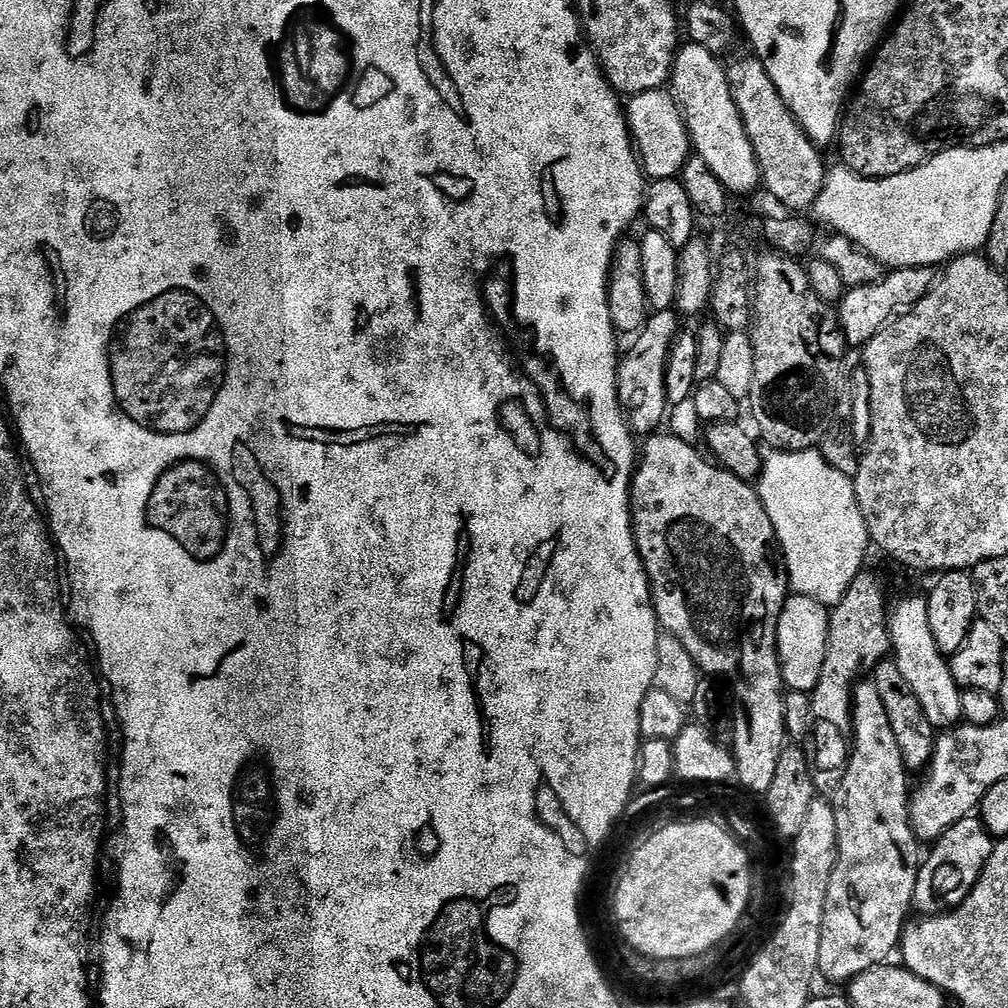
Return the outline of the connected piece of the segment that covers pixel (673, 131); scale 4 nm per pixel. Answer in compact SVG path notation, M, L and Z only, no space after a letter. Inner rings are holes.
M655 88L637 92L627 101L628 132L632 135L632 146L640 167L649 181L671 180L679 177L693 151L684 115L671 91Z

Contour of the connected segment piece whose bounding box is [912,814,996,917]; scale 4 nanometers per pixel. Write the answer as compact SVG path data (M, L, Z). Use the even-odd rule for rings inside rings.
M977 815L967 816L950 826L937 839L926 860L917 869L912 907L921 917L939 916L960 907L975 886L986 862L992 856L995 841L987 830L984 821Z

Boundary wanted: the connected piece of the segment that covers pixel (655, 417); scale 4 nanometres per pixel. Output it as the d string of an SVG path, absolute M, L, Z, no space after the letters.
M653 311L647 317L644 327L633 339L637 340L633 342L632 349L625 356L623 353L619 361L616 370L616 389L620 399L620 408L624 412L629 428L637 437L644 435L647 437L655 433L659 429L656 427L664 420L664 411L670 408L665 376L672 345L682 332L680 321L682 321L681 317L675 311Z

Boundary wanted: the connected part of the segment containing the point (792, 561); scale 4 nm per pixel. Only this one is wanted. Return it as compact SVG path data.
M769 451L763 457L758 477L760 501L776 531L776 543L782 553L782 563L788 573L788 583L793 593L809 596L825 606L835 606L846 590L865 567L864 555L870 549L868 527L856 501L853 477L840 473L827 463L819 451L777 452Z

